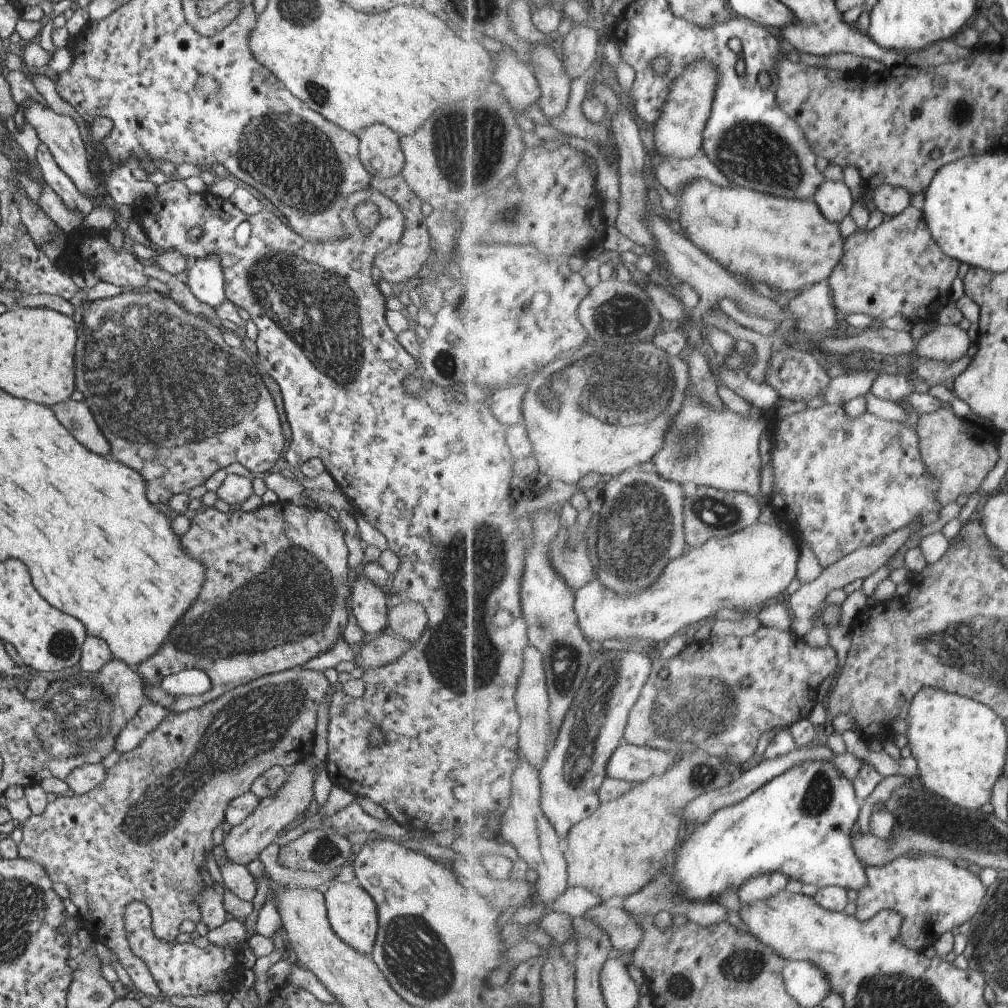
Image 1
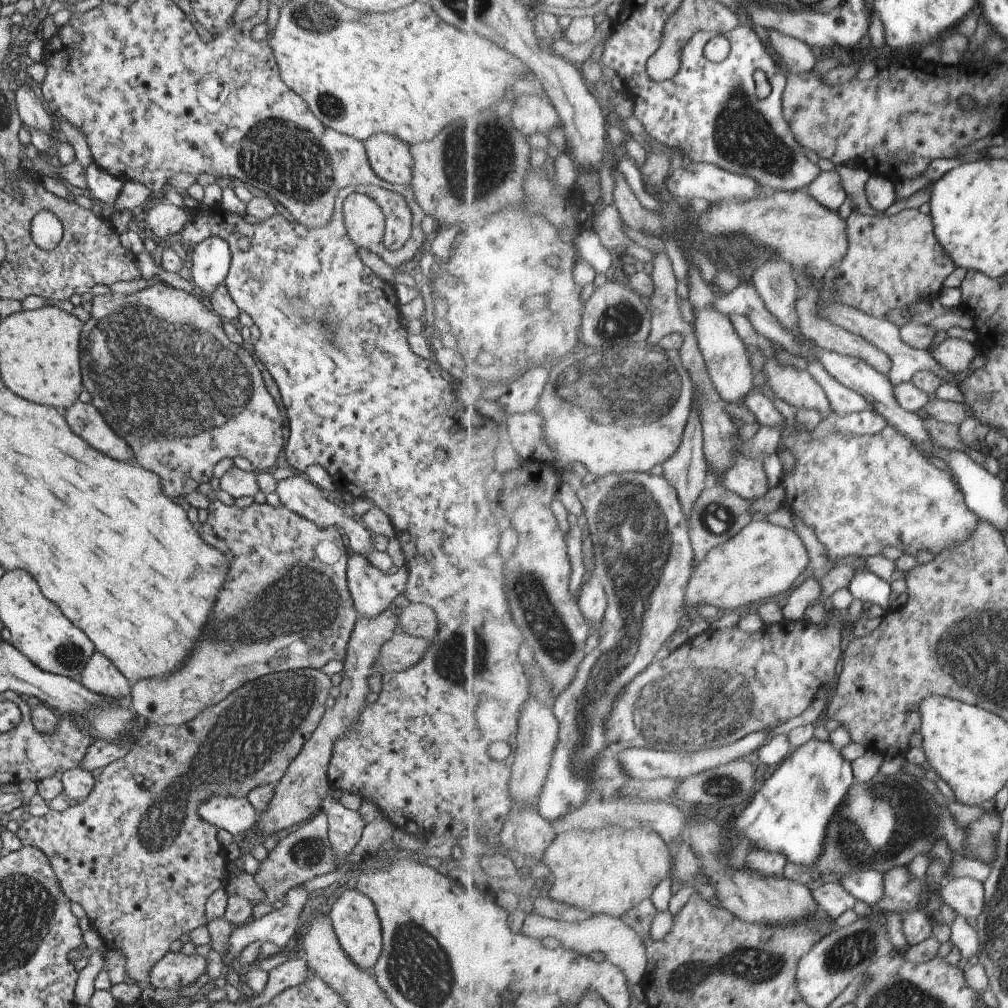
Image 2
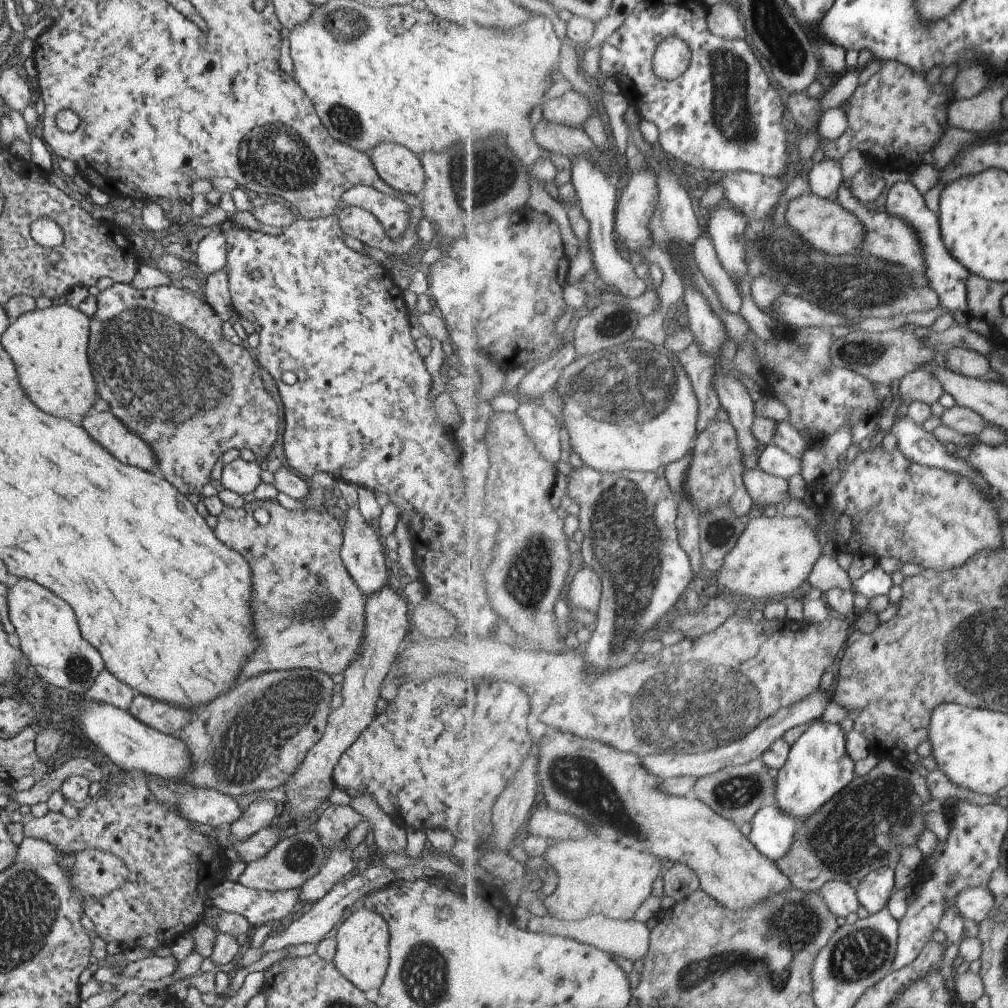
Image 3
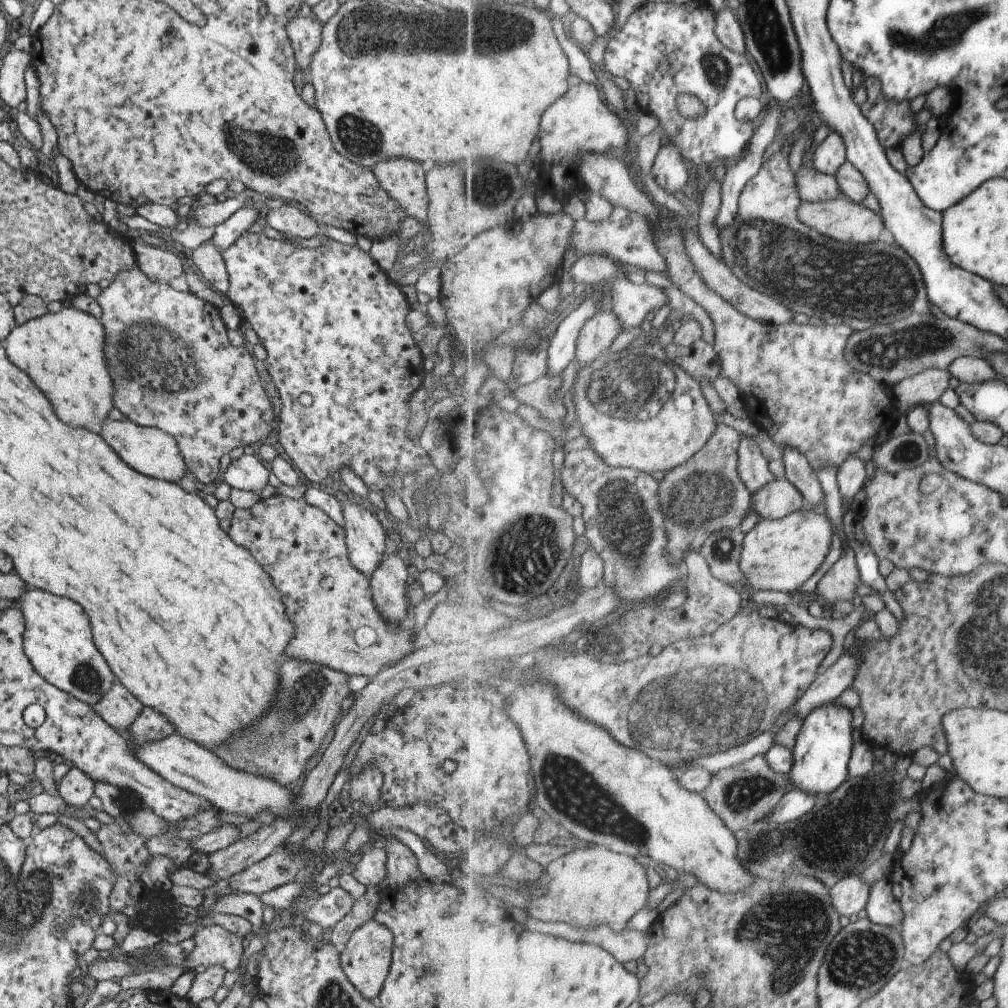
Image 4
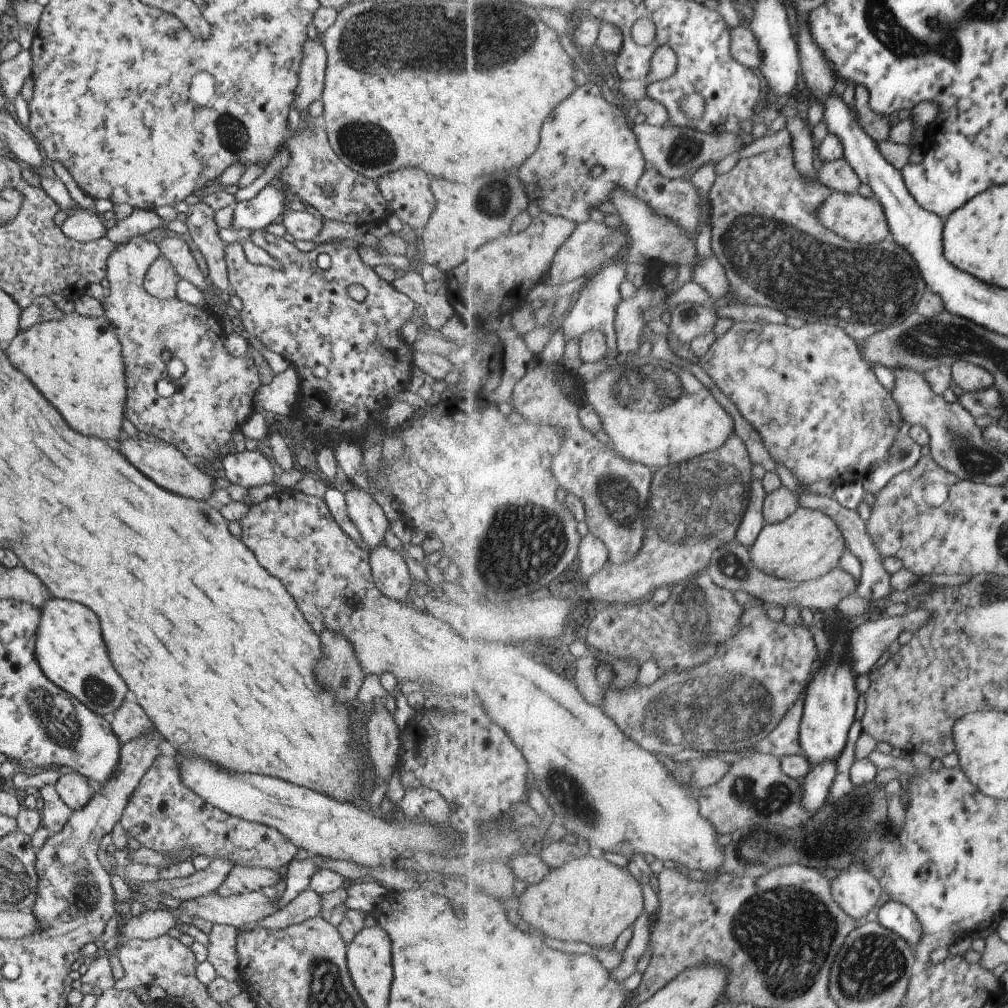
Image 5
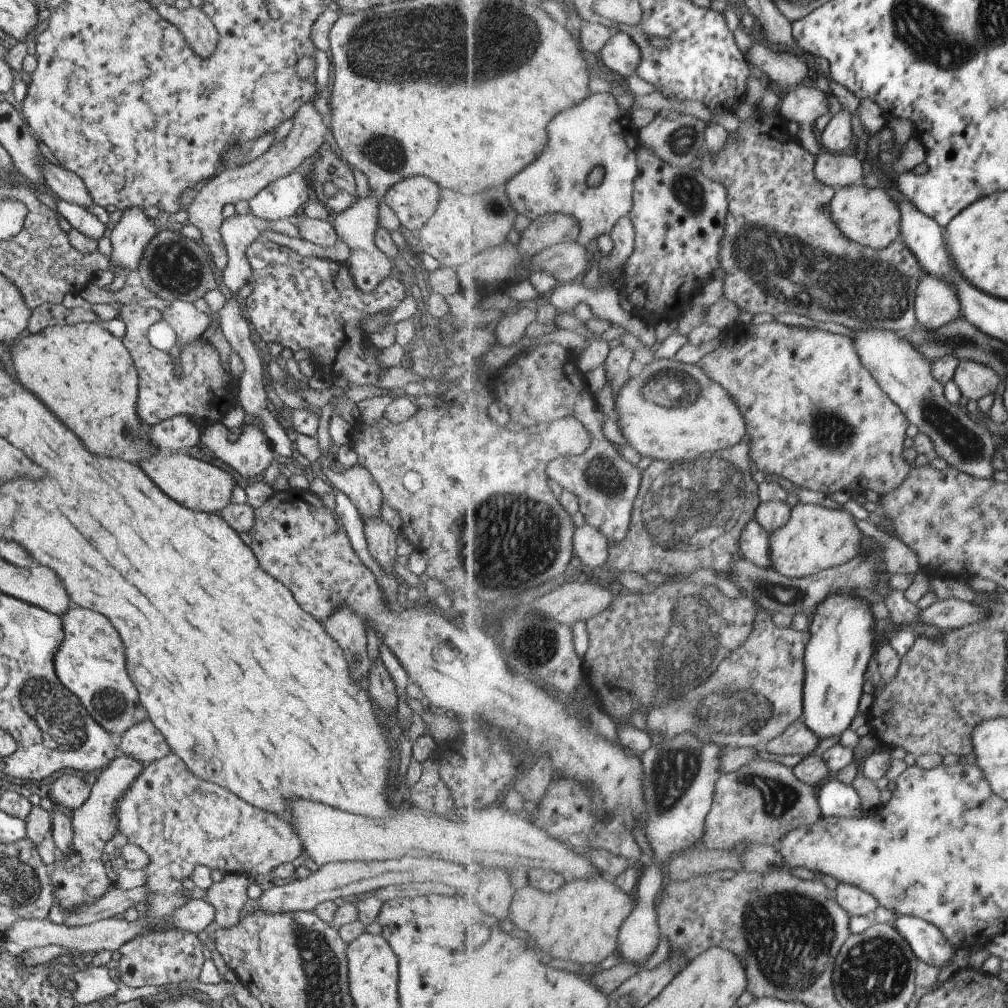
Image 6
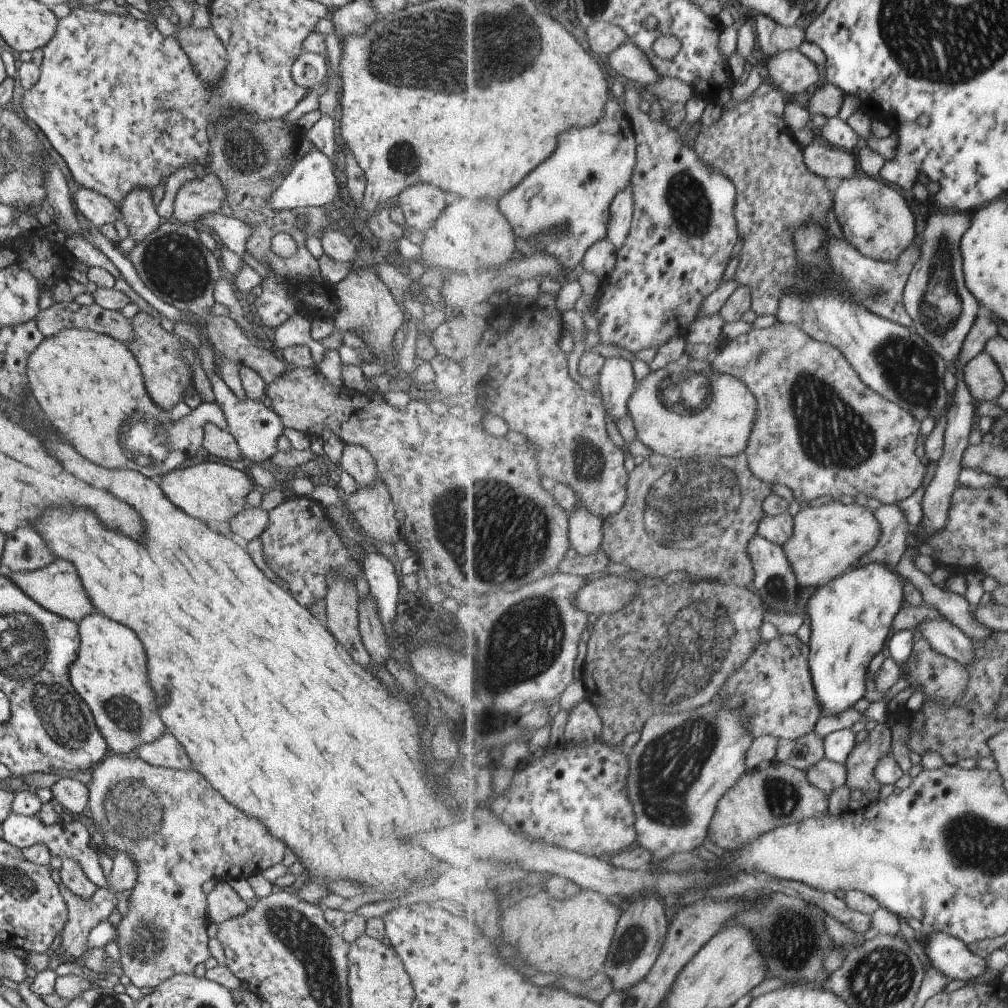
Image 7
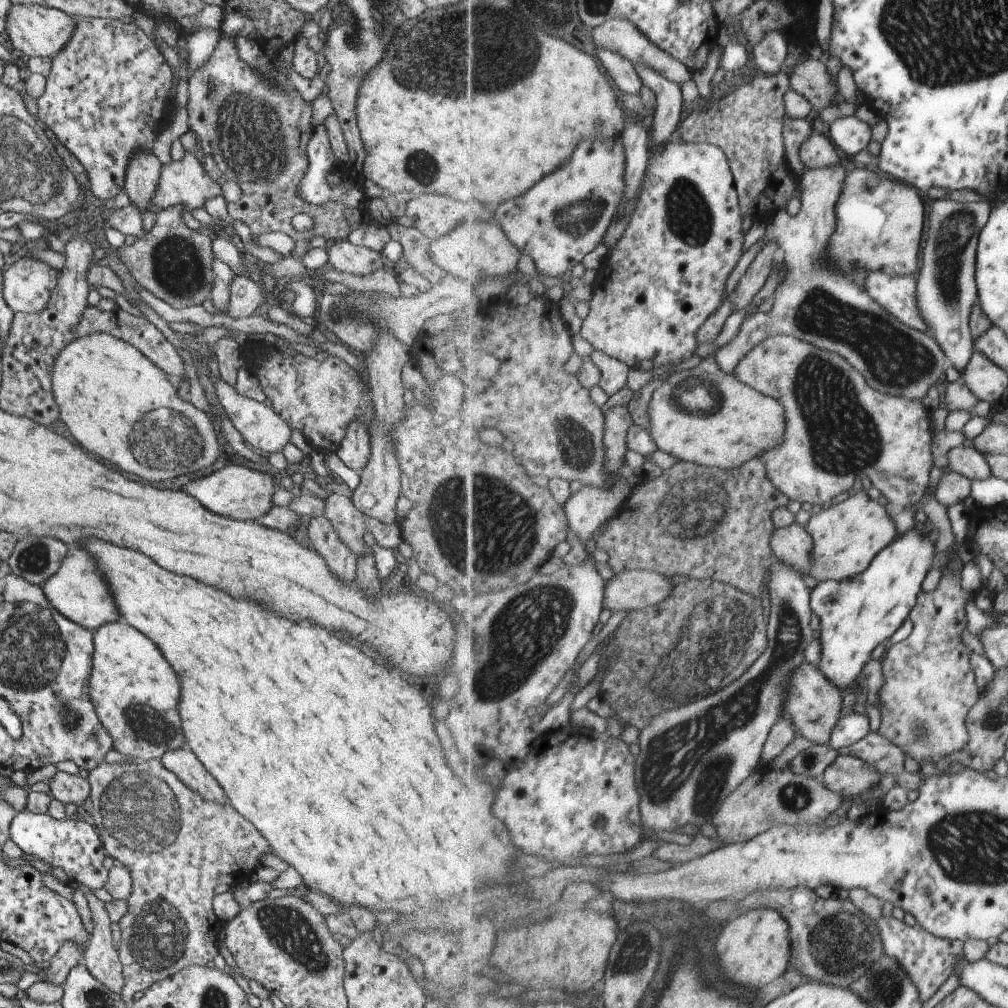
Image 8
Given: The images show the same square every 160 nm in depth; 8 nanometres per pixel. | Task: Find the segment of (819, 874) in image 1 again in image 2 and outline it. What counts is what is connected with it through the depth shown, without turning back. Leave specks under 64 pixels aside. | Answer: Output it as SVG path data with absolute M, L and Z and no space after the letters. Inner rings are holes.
M813 738L796 748L765 781L753 804L735 818L737 828L748 839L751 849L777 851L789 861L814 865L825 850L829 823L855 778L852 762L843 758L833 741ZM871 869L869 872L843 875L841 884L855 896L873 907L885 896L885 873Z

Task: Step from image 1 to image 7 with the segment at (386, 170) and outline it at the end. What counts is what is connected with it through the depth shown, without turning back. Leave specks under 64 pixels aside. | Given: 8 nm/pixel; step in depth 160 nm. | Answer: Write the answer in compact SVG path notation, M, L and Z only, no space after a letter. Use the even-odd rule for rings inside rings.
M419 183L398 194L404 227L424 233L433 226L447 206L447 193L427 183Z

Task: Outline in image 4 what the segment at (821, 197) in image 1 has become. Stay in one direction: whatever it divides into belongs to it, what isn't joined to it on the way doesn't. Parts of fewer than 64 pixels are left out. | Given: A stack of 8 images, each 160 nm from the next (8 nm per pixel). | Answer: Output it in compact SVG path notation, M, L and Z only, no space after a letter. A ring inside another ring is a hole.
M831 132L814 150L811 164L825 174L836 176L840 166L847 160L843 137L839 133Z

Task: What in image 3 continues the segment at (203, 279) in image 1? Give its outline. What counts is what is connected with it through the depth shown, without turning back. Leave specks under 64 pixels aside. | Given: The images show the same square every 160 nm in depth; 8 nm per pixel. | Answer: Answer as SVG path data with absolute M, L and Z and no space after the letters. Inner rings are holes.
M214 228L199 240L192 262L198 266L202 273L208 275L223 269L225 261L226 240L223 228Z

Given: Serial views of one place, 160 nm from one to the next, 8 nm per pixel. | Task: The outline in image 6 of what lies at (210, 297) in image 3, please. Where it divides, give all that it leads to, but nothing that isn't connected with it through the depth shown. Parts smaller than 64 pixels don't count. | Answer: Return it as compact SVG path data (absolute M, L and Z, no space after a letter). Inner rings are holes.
M307 101L295 111L291 130L287 136L279 142L274 142L267 151L260 157L245 163L239 167L224 169L219 174L215 174L211 180L205 181L200 190L196 192L192 202L186 208L188 214L185 223L193 224L201 232L201 242L213 260L218 270L223 270L226 265L226 250L223 246L220 233L221 208L226 204L236 205L243 202L247 204L255 193L262 191L270 182L277 180L279 177L288 175L299 164L307 160L309 156L315 154L315 151L324 143L327 136L328 128L322 122L321 115L313 108L313 105Z

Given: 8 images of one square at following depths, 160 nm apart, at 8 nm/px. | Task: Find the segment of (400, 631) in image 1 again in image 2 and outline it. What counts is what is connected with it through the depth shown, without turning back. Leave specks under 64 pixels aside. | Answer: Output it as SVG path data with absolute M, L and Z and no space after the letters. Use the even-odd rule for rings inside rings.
M409 603L397 612L397 618L398 630L411 636L433 640L439 629L435 611L423 603Z

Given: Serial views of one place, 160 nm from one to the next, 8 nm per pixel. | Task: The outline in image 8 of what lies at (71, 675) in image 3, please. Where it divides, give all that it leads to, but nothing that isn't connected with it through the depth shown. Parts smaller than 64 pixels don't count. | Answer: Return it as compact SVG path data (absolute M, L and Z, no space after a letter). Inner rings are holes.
M123 620L97 627L92 632L92 643L88 697L111 737L112 748L125 756L148 761L185 747L177 712L179 680L155 644Z

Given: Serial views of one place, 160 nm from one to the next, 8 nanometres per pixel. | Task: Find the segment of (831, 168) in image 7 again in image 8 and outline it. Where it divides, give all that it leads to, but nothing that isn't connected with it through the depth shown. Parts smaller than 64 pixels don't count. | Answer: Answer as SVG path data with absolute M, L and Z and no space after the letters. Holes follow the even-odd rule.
M821 133L811 135L799 149L799 158L807 169L818 169L841 163L835 146Z

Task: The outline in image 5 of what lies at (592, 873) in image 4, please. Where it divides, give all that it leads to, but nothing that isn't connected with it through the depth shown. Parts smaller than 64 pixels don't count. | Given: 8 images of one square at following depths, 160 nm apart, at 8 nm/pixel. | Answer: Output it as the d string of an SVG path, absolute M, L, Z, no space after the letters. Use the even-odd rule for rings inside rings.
M587 854L561 868L552 869L539 884L528 885L517 898L516 906L521 919L531 926L531 930L537 928L543 935L557 940L585 942L595 951L599 948L612 949L617 938L641 916L645 908L643 904L645 898L641 883L631 870L615 865L603 857L593 858Z

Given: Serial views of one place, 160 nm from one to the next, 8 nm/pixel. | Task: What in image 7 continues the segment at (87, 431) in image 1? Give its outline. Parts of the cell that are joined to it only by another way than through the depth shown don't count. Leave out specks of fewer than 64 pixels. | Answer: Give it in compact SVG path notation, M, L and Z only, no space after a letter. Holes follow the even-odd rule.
M201 461L198 465L164 474L158 484L167 500L187 516L206 522L228 522L246 507L245 496L255 486L247 476L227 464Z

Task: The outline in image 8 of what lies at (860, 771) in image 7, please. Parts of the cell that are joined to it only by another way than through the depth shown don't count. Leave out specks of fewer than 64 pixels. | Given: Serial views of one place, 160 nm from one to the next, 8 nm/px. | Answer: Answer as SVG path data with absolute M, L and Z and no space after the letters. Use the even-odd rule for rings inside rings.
M871 731L863 740L838 751L841 755L862 758L882 775L892 774L897 778L905 773L904 750L879 732Z

